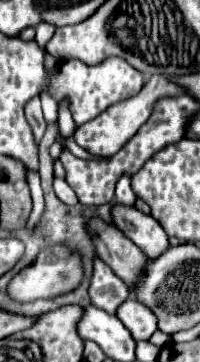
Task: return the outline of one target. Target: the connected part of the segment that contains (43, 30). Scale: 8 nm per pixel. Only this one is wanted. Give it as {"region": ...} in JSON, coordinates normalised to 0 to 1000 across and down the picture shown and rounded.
{"region":[[[200,64],[190,75],[175,75],[175,113],[200,124],[200,130],[220,130],[240,113],[250,113],[250,102],[270,97],[270,86],[280,86],[280,75],[270,69],[240,69],[240,64]]]}

